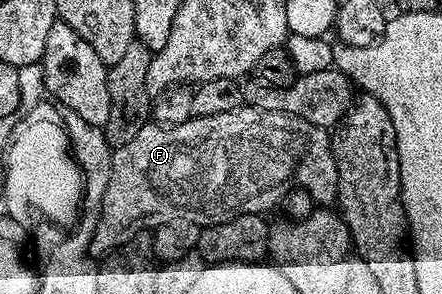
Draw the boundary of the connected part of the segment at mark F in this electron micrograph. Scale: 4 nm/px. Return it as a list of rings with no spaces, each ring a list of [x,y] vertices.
[[[242,104],[240,109],[223,111],[219,115],[211,115],[210,117],[190,116],[188,121],[178,125],[166,127],[156,123],[147,123],[139,131],[139,135],[135,135],[135,139],[131,139],[131,143],[123,143],[112,150],[107,191],[103,191],[103,199],[101,200],[101,218],[93,232],[93,238],[89,244],[89,253],[108,255],[121,245],[127,244],[136,233],[152,231],[157,226],[166,225],[172,221],[193,221],[196,225],[204,227],[227,223],[227,219],[235,219],[239,215],[247,215],[248,213],[265,215],[268,214],[268,209],[277,200],[280,202],[294,187],[308,193],[318,206],[329,207],[337,200],[337,182],[337,161],[333,157],[333,142],[330,130],[315,123],[307,123],[298,117],[292,117],[289,113],[272,113],[271,111],[255,109],[252,105]]]

